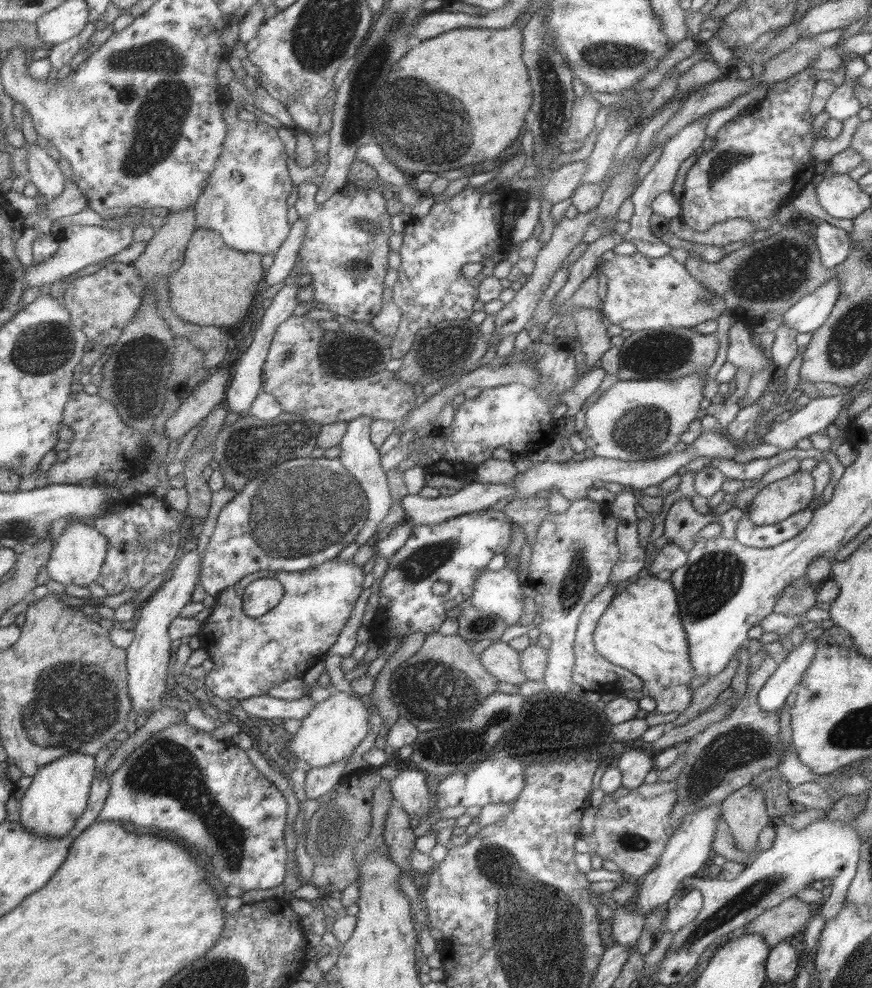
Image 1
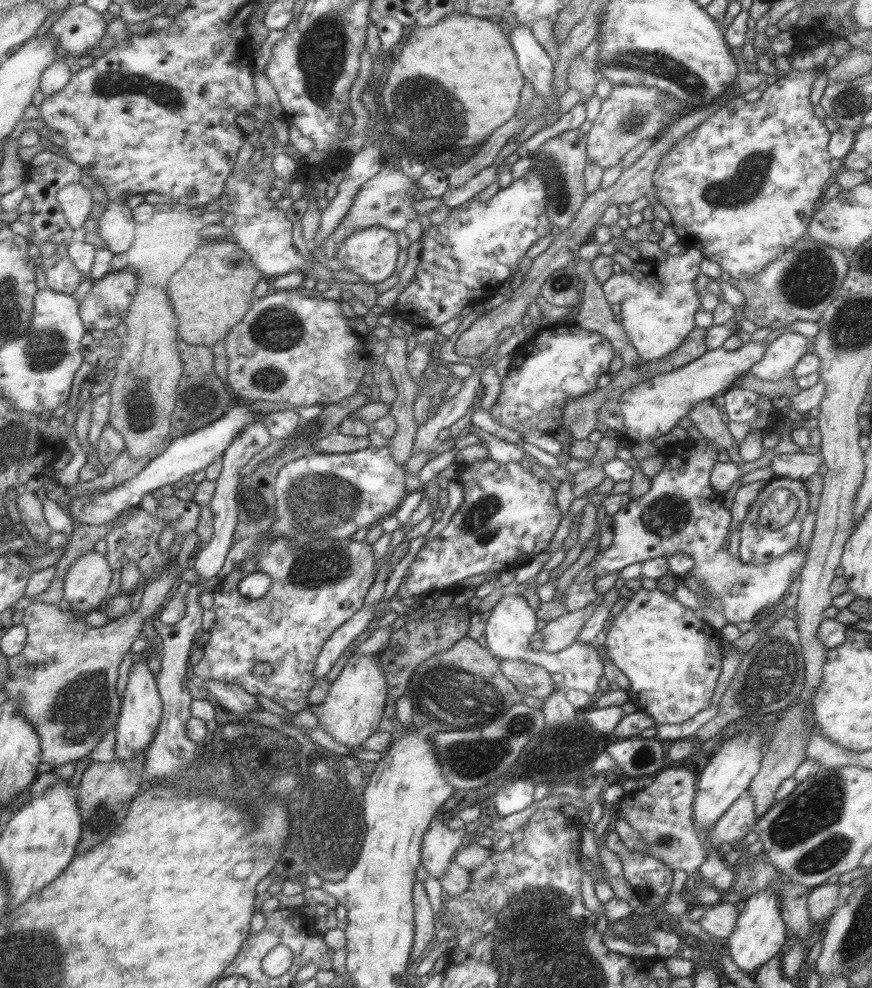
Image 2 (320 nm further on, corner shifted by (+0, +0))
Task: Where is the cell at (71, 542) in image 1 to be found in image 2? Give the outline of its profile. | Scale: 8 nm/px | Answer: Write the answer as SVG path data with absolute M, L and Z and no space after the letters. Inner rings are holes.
M89 551L67 571L65 579L63 579L63 596L62 598L69 604L69 612L87 614L90 611L100 609L109 598L108 588L113 572L109 569L107 558L97 552Z

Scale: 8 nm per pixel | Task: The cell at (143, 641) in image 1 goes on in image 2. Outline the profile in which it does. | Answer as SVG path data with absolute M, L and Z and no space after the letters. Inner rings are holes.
M143 653L134 658L135 664L130 667L127 684L122 698L120 713L116 720L114 734L114 759L131 760L136 752L145 750L155 736L160 716L162 702L155 685L155 677L148 670L148 656Z

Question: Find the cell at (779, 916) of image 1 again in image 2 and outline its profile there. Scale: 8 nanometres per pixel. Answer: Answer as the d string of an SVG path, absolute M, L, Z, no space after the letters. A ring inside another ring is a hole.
M823 883L810 889L807 895L806 903L808 917L812 924L818 926L825 921L826 918L834 914L834 910L840 905L839 898L840 884Z

